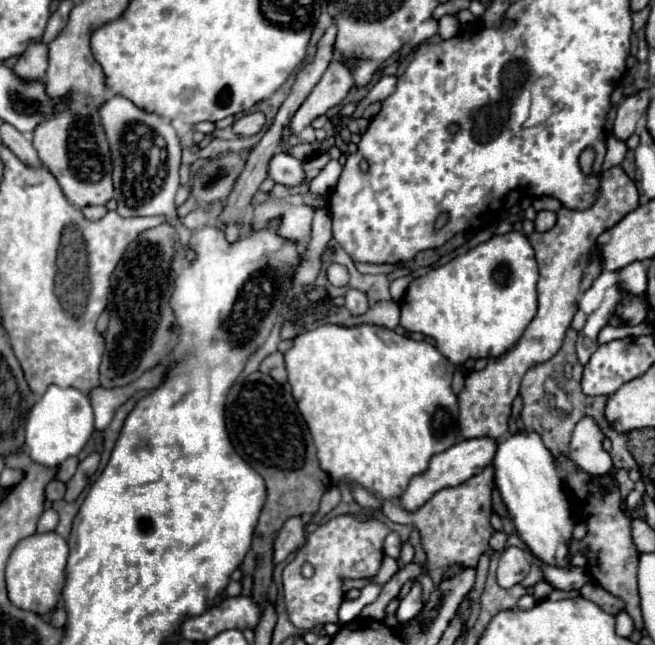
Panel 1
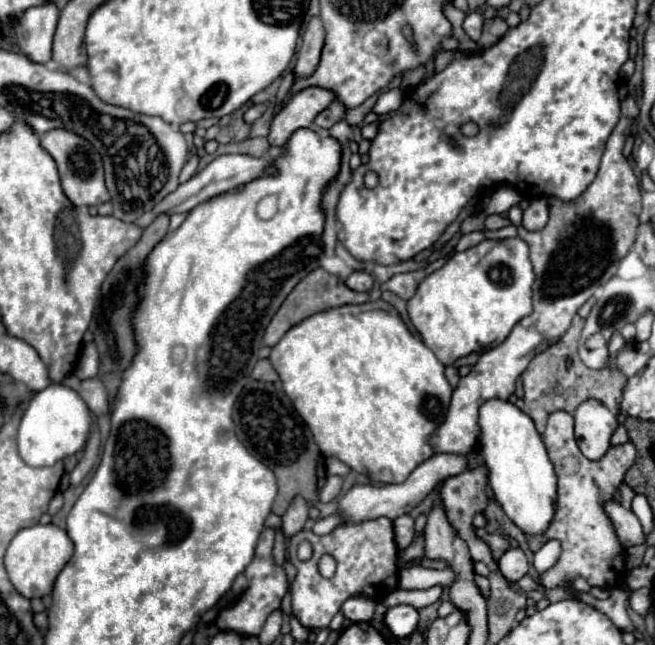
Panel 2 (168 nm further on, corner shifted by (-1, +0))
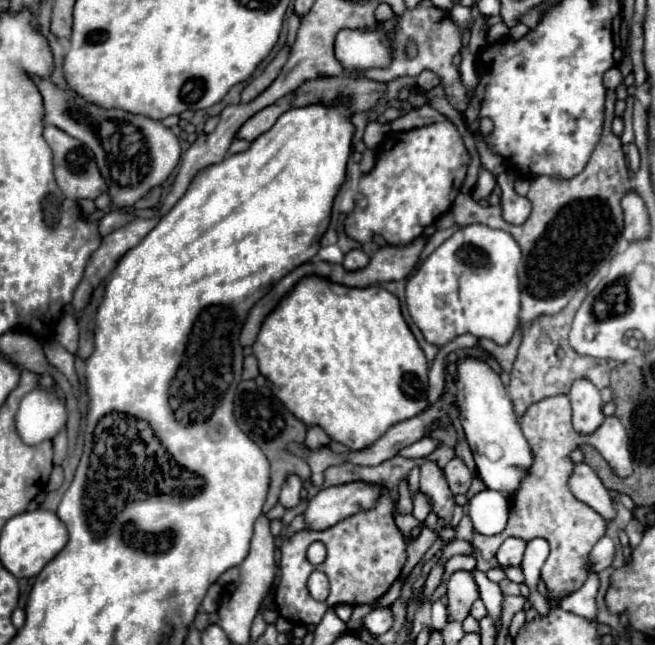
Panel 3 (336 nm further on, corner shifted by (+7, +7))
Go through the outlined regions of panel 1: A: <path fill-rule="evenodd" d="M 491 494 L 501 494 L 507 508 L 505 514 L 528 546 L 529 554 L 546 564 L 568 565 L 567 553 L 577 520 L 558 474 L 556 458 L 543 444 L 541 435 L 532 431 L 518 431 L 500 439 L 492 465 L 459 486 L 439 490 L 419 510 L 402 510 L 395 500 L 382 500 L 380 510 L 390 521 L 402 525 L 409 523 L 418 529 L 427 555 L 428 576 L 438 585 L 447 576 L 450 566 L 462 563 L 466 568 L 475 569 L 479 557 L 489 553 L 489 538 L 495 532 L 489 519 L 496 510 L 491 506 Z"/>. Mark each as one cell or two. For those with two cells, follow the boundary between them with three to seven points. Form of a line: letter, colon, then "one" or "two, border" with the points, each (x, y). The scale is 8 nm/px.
A: two, border (493, 465), (493, 486), (496, 493)

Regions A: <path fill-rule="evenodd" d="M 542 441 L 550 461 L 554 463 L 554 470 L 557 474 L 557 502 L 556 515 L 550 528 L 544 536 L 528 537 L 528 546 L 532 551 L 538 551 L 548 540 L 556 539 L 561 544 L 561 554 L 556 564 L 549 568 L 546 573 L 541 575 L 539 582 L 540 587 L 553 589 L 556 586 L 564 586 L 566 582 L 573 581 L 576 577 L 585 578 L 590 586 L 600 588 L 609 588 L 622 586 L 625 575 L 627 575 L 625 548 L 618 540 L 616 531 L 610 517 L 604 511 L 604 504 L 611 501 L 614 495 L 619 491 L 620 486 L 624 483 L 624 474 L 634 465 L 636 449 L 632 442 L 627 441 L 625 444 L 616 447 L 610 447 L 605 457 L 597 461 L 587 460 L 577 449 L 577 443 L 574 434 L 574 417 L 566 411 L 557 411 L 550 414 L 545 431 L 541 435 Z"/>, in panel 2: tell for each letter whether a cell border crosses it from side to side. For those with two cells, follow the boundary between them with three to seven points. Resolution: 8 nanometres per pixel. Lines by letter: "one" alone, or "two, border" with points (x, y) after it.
A: one

